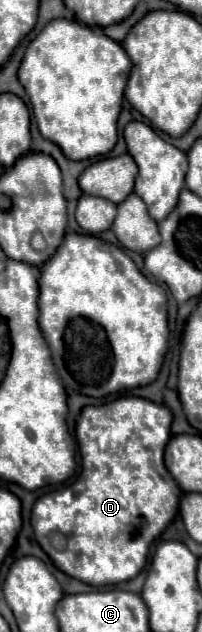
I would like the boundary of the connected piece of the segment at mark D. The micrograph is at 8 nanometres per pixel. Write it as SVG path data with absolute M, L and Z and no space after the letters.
M125 396L101 406L85 406L77 420L77 442L81 452L81 476L73 486L63 486L41 496L31 514L35 540L55 566L91 586L119 584L135 578L145 562L151 542L178 513L181 490L167 472L164 451L171 438L171 410L145 398Z

